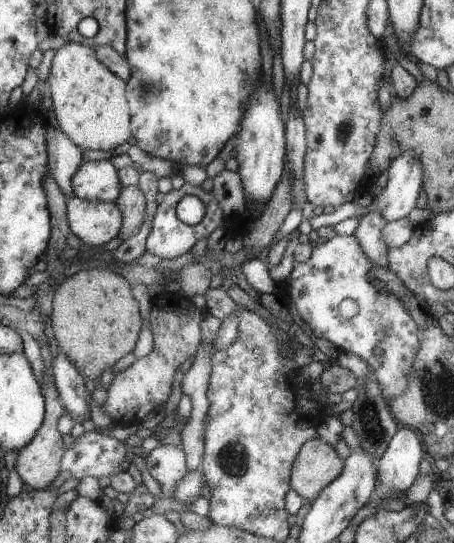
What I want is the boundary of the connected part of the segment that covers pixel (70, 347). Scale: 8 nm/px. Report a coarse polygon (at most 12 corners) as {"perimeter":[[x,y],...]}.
{"perimeter":[[121,274],[56,286],[58,350],[84,380],[134,349],[142,325]]}

